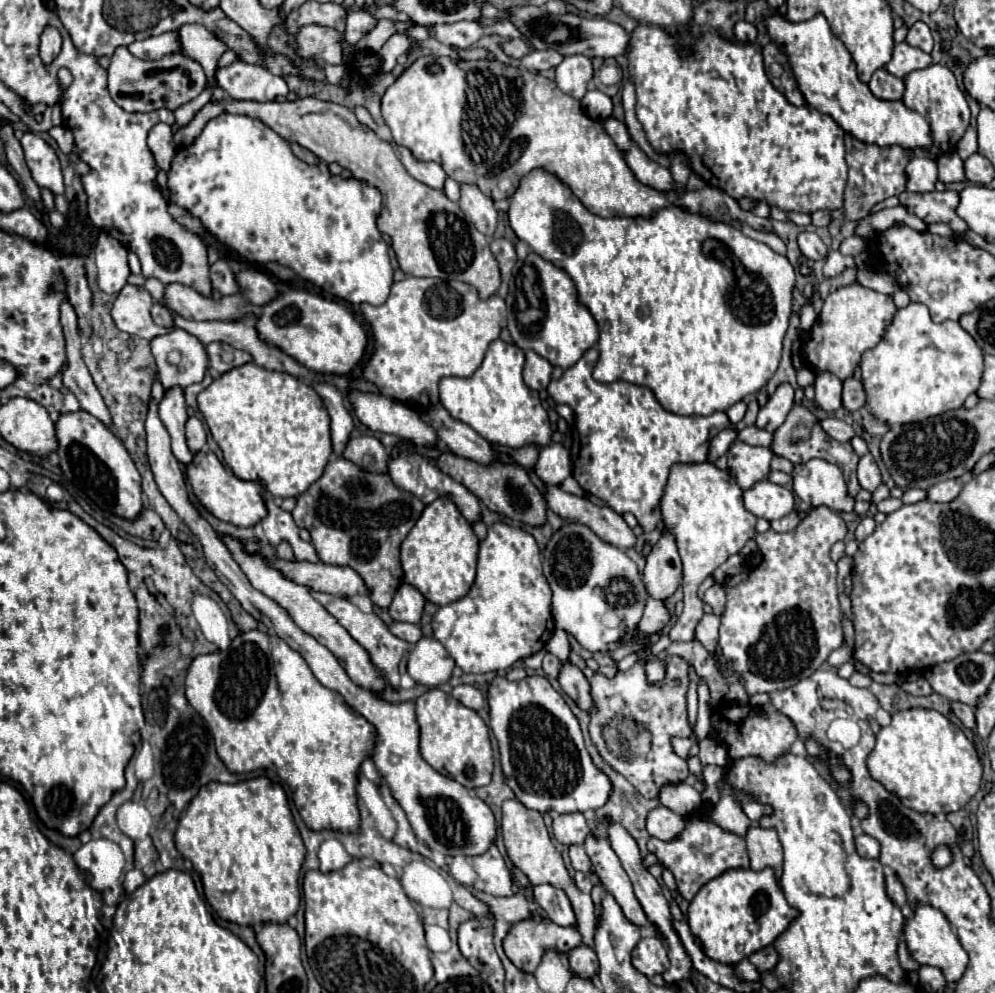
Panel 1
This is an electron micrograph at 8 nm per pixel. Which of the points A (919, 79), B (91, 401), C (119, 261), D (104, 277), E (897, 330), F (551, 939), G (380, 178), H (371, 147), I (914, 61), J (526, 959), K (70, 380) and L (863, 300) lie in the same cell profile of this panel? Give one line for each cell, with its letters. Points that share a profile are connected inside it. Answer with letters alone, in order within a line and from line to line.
A
B K
C D
E
F J
G H
I
L

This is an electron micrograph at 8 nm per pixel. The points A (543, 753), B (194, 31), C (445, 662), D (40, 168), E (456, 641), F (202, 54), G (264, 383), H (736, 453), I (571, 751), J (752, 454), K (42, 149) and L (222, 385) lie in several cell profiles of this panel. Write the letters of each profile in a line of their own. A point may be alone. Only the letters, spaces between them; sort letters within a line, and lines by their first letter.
A I
B F
C
D K
E
G L
H J

